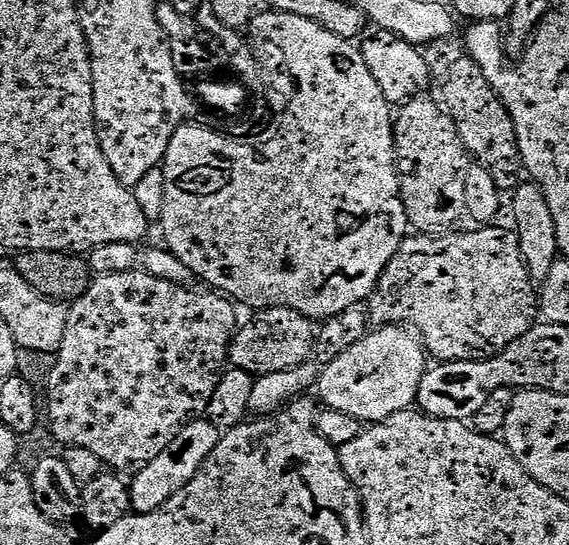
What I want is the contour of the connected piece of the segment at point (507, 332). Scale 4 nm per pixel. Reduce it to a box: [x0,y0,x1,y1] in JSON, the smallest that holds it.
[372,226,540,362]

